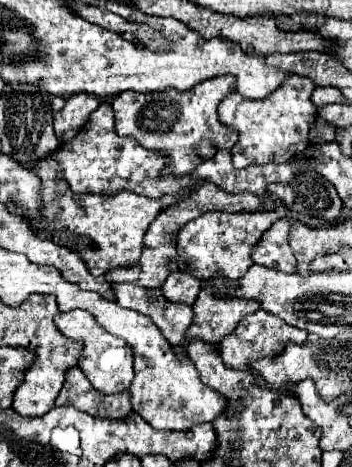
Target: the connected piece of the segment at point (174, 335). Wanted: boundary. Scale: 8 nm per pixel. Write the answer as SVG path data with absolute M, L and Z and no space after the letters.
M111 283L111 289L115 293L115 301L121 307L149 315L171 345L181 345L185 341L187 329L191 327L193 321L191 307L187 307L185 303L167 301L159 287L143 289L137 285Z

